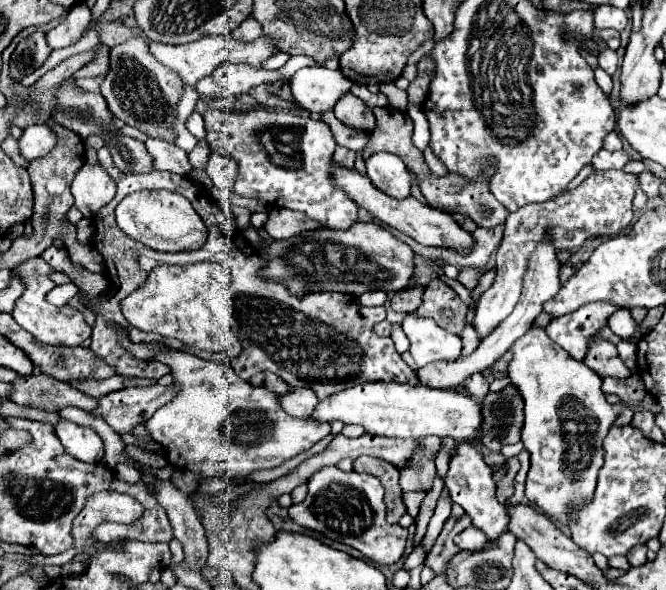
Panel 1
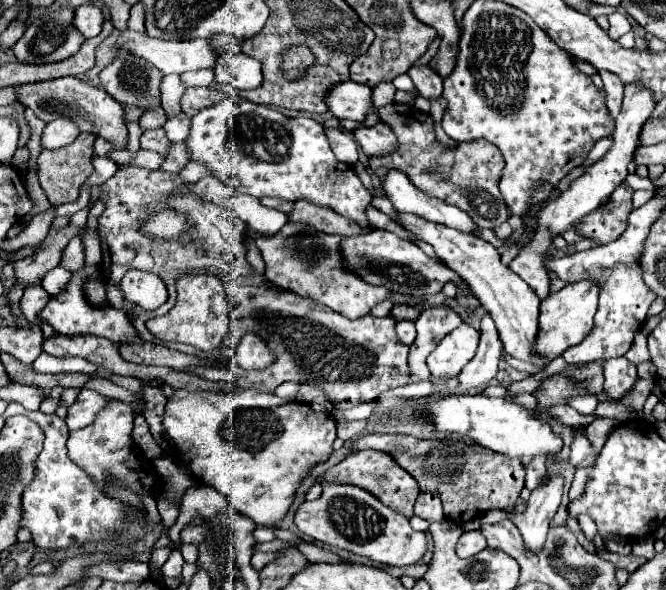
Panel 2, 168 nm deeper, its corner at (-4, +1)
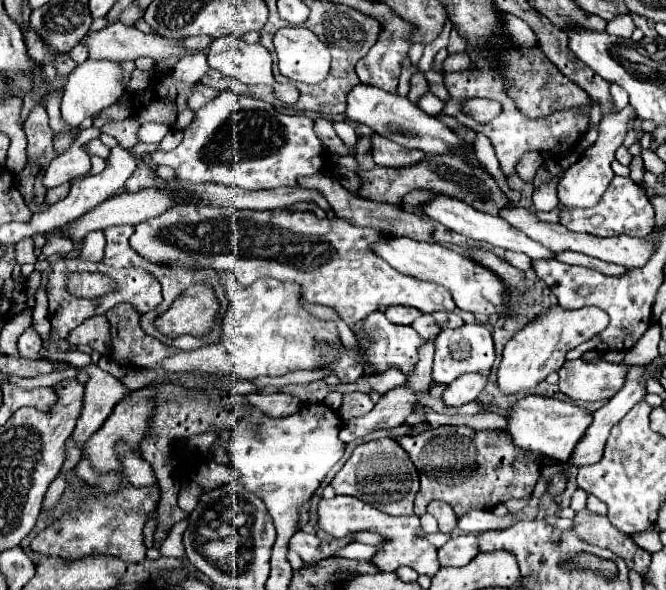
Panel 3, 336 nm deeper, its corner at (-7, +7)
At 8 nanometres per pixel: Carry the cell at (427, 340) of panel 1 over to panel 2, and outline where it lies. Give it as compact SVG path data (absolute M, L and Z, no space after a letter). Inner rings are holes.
M462 324L460 328L446 334L438 342L436 350L432 350L432 354L428 356L428 368L432 376L456 376L474 358L476 346L478 330L468 324Z

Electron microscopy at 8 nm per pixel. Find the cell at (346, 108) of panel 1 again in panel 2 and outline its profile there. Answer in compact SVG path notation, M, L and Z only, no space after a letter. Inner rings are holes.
M378 122L374 126L358 126L352 130L352 136L362 146L366 156L380 156L396 150L396 136L388 124Z

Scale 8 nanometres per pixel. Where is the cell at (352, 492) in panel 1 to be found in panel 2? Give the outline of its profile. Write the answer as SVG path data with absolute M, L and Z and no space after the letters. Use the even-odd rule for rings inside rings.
M324 482L322 488L324 490L318 500L304 502L294 514L294 524L302 534L388 566L410 566L424 556L424 532L412 530L408 518L384 506L374 494L368 494L368 490L340 482Z

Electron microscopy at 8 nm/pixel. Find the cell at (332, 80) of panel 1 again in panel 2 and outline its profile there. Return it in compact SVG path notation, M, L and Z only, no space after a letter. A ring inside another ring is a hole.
M348 80L348 82L338 82L336 86L332 86L332 90L324 94L324 102L336 118L362 122L366 118L368 108L372 106L370 94L372 90L368 86L360 86Z

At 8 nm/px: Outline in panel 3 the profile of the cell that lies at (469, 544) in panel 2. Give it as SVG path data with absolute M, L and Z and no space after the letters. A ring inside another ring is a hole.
M459 534L451 538L445 546L439 548L439 564L441 566L465 566L469 564L477 554L479 536L477 534Z

